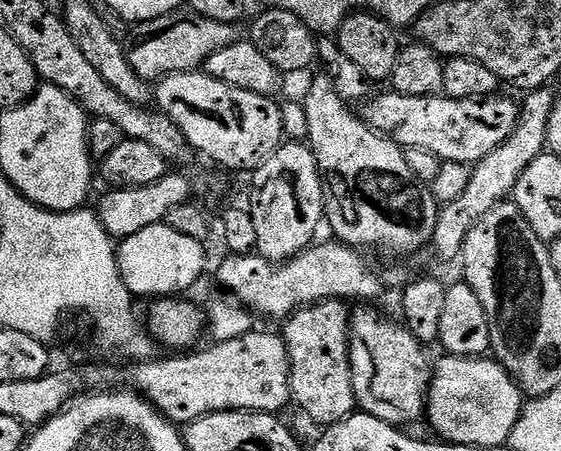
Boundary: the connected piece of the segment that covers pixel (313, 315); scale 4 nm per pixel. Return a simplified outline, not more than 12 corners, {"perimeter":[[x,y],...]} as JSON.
{"perimeter":[[351,309],[284,322],[291,397],[320,427],[353,416]]}

